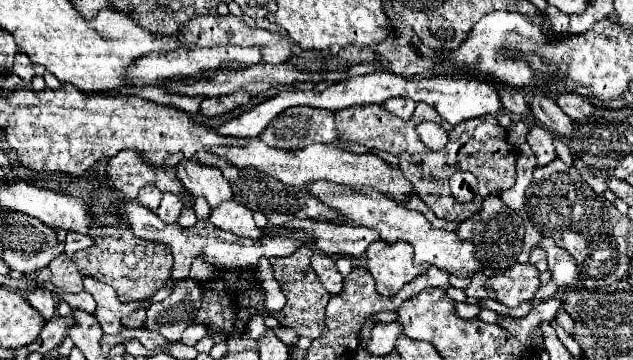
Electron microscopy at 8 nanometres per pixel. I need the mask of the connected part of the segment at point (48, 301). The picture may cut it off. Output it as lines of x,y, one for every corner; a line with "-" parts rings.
32,288
32,290
26,290
26,298
28,302
48,320
54,316
54,310
56,310
56,300
52,296
50,290
42,290
42,288

